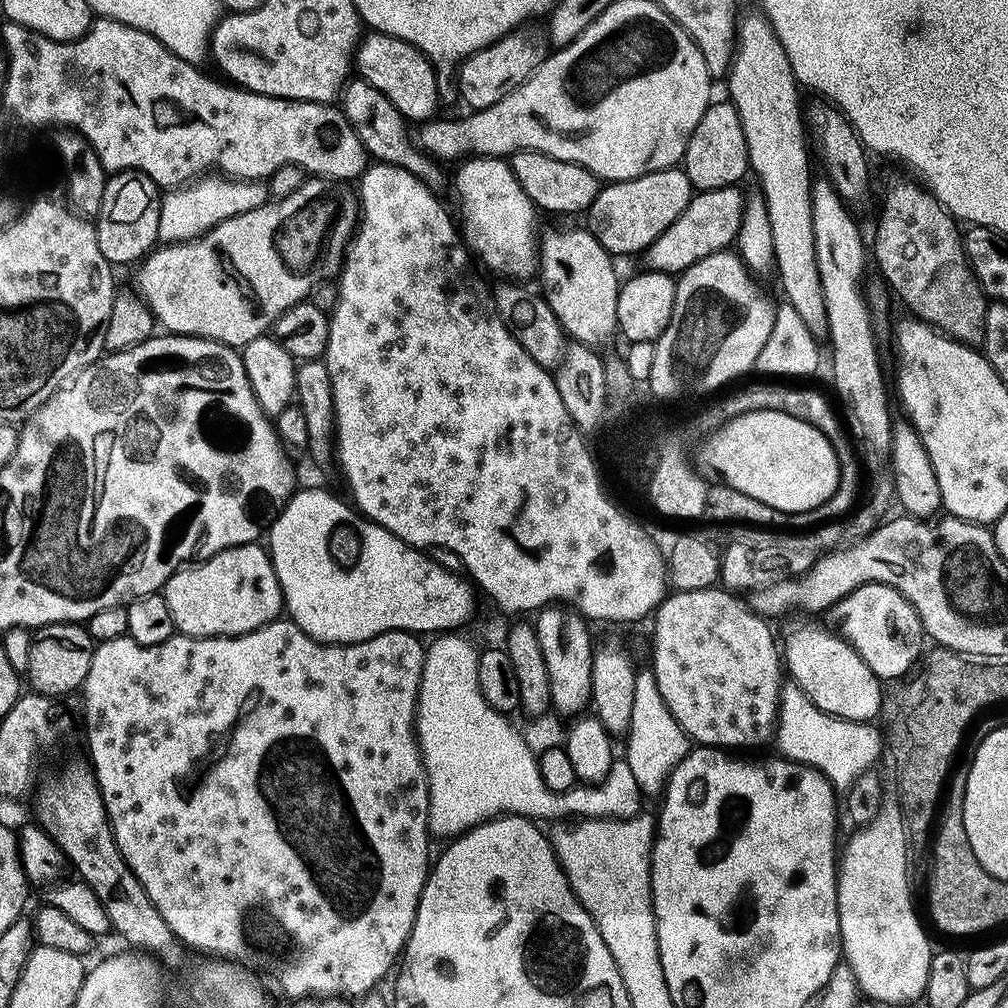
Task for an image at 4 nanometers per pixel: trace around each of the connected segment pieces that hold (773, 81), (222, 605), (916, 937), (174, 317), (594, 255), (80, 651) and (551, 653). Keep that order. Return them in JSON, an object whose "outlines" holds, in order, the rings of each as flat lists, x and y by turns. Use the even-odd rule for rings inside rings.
{"outlines":[[[763,14,757,16,748,16,739,21,736,26,736,50,732,54,732,66,728,70,726,77,728,83,728,92,730,95,730,102,738,110,738,118,742,122,742,134,746,134,746,146,748,147,748,163,751,171,756,172,756,176,760,179,758,184,759,191,764,194,764,201,766,202,766,214,770,218,770,234,774,234,774,258,776,259,775,271,780,272,780,284,784,287,783,299,790,306,794,307,798,314,802,316,802,321,809,327,809,330,817,338,823,337,828,331,828,319,826,318,826,302,822,294,822,282,818,274,818,262,816,261,816,243,814,242,814,222,812,221,812,182,814,173,808,169,808,148,810,152,810,140,806,135,806,116,802,111,802,104,800,108,800,92,798,81,794,70,790,66,790,58,786,58,786,50,782,46,782,42,778,42,778,38,774,34,774,30,770,26,768,17]],[[256,542,240,544,237,548,223,548,220,552,211,553,207,558,209,560,202,561,197,568,192,568,193,566,181,566,163,586,162,594,166,598,166,606,170,606,170,618,176,623,177,633,185,636,241,636,242,634,253,632,262,626,266,626,271,620,277,619,281,615,284,608,284,595,280,589,278,578,274,574,272,558,268,554,267,547,261,546]],[[884,802,880,813,864,827,857,827,856,833,848,840,848,845,843,845,842,855,838,860,838,879,836,882,836,893,838,894,838,910,840,911,840,943,842,945,842,956,849,968,851,968,856,979,859,991,864,992,872,1000,881,1000,884,1004,912,1004,919,1001,926,990,926,978,930,974,930,962,934,945,928,941,928,936,924,933,924,928,920,925,920,920,916,917,916,908,912,905,912,888,908,885,908,831,904,829,904,816,900,813,899,803]],[[306,178,292,194,288,194,280,199,273,199,258,205,254,210,246,210,234,218,226,218,221,224,215,226,202,236,197,236,194,240,185,240,179,244,164,244,148,253,142,263,135,269,138,295,148,305,150,311,155,316,155,323,159,325,165,333,178,336,204,336,208,340,217,340,223,344,229,344,231,348,240,350,245,344,253,342,260,336,265,335,275,324,276,319,288,308,296,304,305,303,308,296,323,280,328,280,337,275,344,266,344,254,348,251,348,241,352,239,358,223,358,196,352,192,347,183,323,178],[240,276,245,280,244,289,240,292]],[[564,230,550,232,539,243,539,273,547,290,544,297,554,310,565,333,577,342,599,347,608,341,618,328,617,296,620,277,614,268,613,257,589,231]],[[52,623,35,629,30,642,30,666,26,673,26,680,32,683,31,691,49,698,61,698,71,692,79,693,86,682,86,674,90,674,90,662,96,653,96,644,83,623,71,624]],[[549,606,539,609,534,623,542,655,546,657,546,671,550,673,552,707,567,718,579,717,592,702,594,643,588,633,589,621,571,607]]]}

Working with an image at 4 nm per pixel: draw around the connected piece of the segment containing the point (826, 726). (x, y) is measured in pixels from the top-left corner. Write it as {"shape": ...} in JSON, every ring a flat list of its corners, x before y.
{"shape":[[791,682,783,685,780,693,780,715,774,737,785,757,798,764,809,764,824,773,837,790,848,790,863,772,871,769,880,756,880,732,875,723,850,722,826,714,806,698,801,688]]}

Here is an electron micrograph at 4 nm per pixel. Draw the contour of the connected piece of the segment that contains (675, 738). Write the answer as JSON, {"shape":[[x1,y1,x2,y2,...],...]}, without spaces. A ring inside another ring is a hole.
{"shape":[[650,670,637,671,634,682,634,711,630,714,630,727,626,739,628,739,626,759,638,786,645,797,659,797,668,783,668,775,689,752,690,741,682,726,678,726,674,714,670,714,670,710,665,706,654,674]]}

